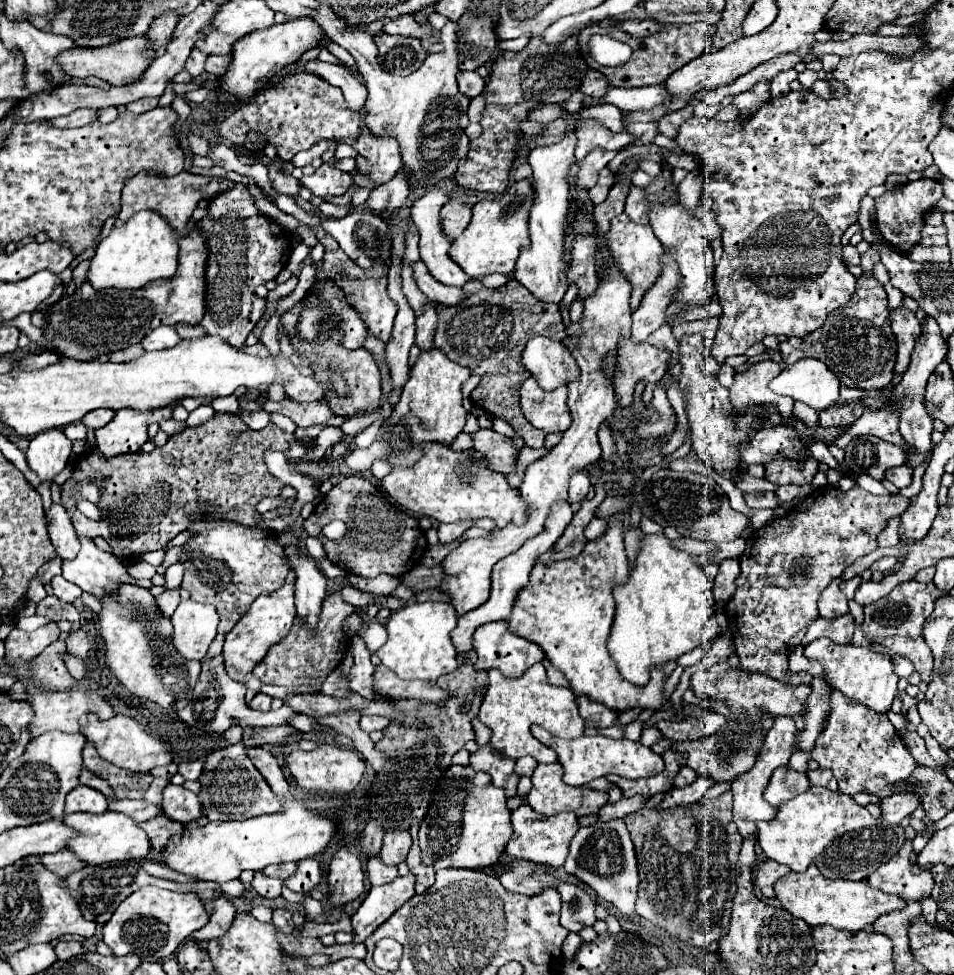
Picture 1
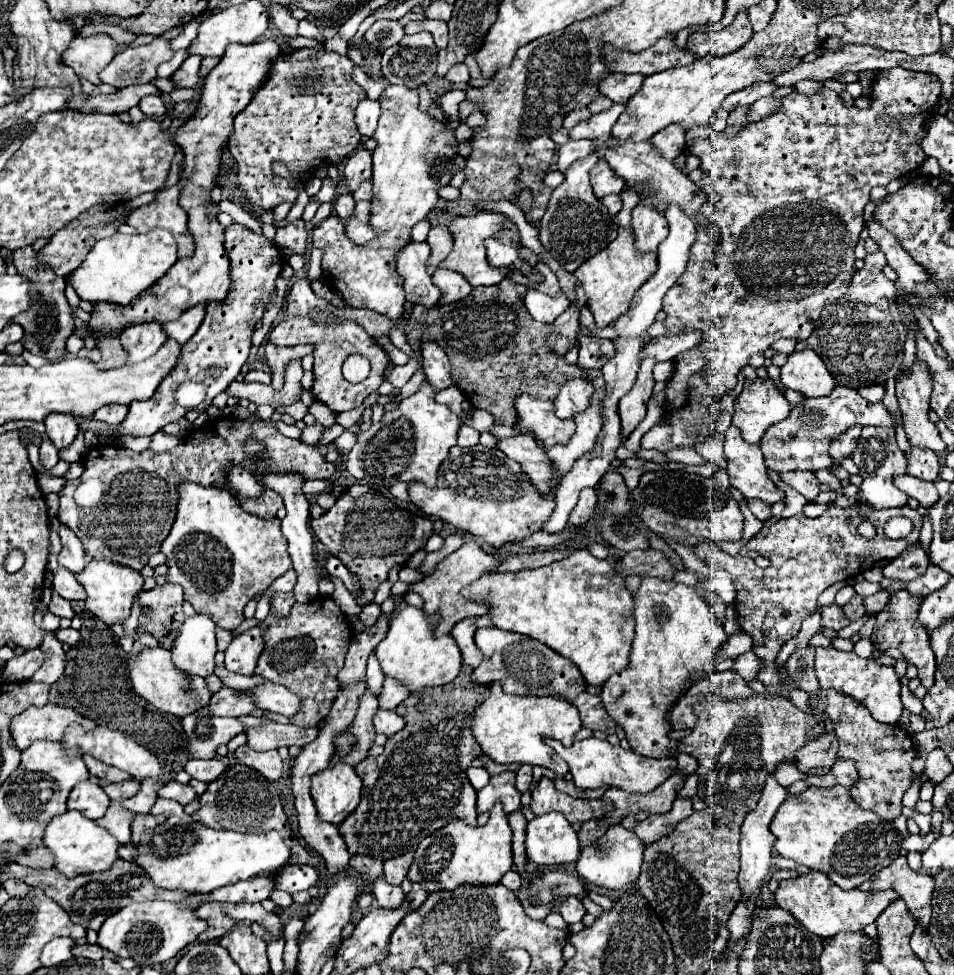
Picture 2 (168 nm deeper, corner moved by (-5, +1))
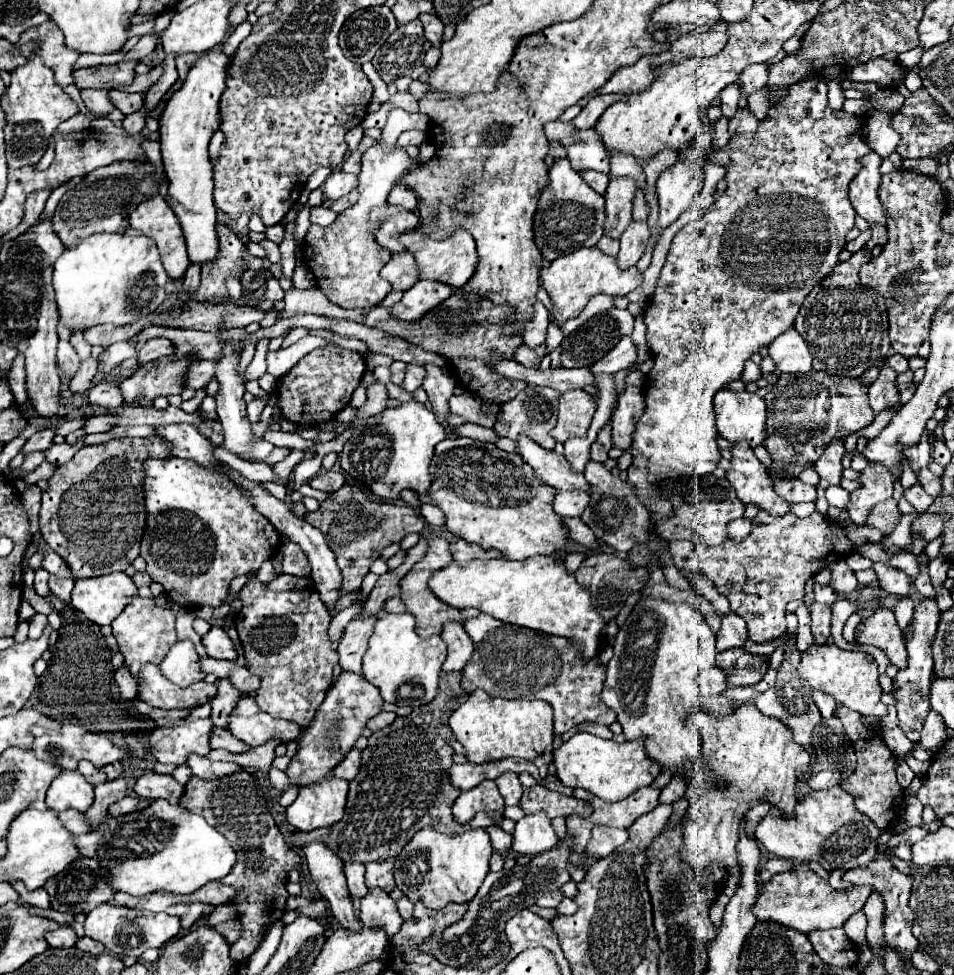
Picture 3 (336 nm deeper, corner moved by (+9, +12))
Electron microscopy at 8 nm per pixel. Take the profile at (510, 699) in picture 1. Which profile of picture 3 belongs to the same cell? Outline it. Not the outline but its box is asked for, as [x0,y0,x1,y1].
[448,689,554,777]

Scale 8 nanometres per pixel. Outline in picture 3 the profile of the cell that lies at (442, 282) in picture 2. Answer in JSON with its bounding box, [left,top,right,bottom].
[390,279,452,321]

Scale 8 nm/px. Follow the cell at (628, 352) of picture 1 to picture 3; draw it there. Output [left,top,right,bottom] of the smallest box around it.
[612,385,644,449]

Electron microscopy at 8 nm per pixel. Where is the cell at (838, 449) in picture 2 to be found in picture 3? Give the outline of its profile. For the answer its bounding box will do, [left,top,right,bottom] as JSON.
[816,437,846,493]

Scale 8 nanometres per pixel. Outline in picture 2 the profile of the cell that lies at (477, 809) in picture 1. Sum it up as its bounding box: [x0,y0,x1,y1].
[410,804,512,892]

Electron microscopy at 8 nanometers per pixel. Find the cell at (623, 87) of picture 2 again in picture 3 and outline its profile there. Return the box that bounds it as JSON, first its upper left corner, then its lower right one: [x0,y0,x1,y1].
[598,55,654,93]

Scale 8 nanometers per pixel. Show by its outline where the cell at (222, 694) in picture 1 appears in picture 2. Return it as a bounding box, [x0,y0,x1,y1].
[182,708,246,758]

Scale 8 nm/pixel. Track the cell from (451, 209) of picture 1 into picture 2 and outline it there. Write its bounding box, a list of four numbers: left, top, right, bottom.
[428,228,452,276]

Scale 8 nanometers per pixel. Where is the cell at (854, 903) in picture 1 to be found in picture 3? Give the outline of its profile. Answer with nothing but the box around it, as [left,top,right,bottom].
[754,863,872,933]

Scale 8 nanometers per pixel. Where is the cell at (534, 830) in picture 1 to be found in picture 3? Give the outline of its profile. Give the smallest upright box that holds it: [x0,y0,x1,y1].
[512,811,558,855]

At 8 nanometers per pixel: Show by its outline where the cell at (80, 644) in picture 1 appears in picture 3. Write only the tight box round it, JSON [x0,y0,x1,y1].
[28,613,48,639]

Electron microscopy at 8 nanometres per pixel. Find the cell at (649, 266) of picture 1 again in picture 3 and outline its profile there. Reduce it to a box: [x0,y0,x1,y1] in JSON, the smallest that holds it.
[540,247,642,325]

